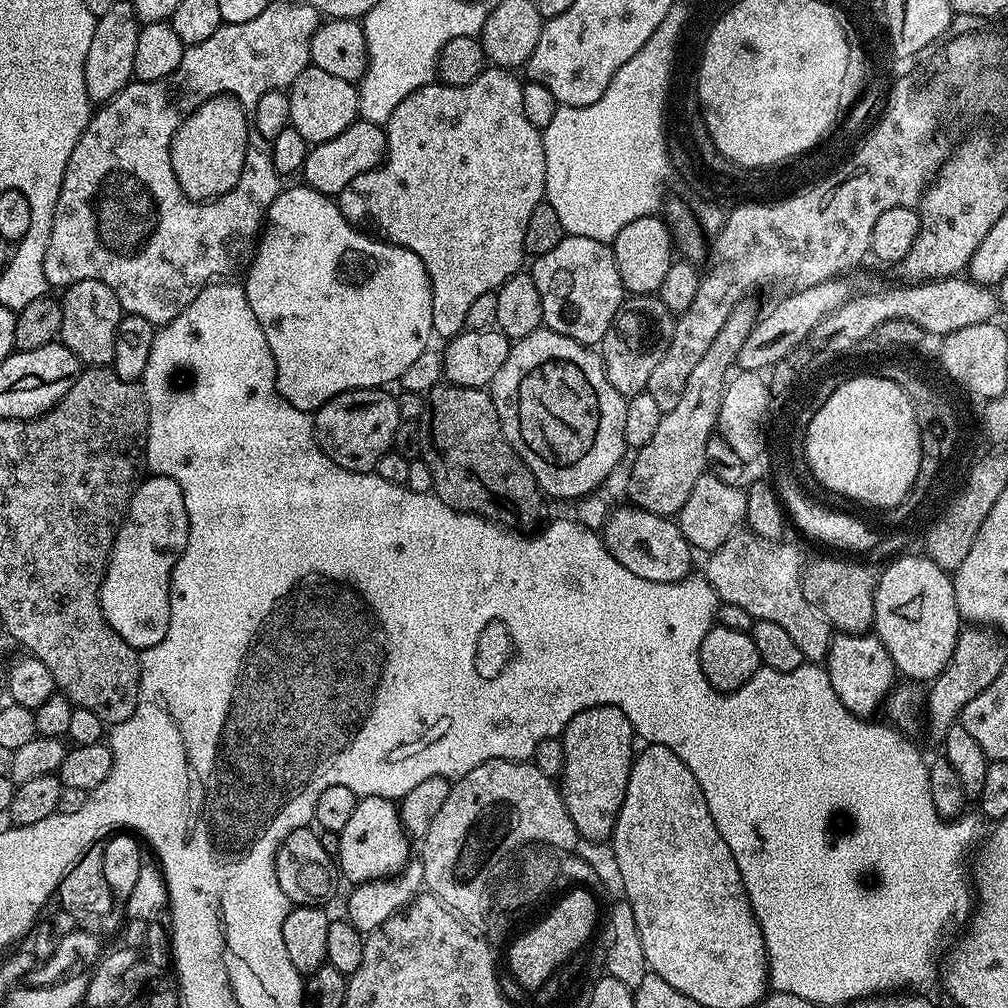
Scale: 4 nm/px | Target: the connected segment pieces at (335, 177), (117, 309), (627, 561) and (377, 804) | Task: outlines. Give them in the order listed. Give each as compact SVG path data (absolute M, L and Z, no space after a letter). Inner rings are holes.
M357 118L338 138L330 138L330 142L313 144L309 147L308 157L302 169L303 183L307 187L318 190L324 196L335 197L344 191L358 174L366 174L379 168L384 163L384 153L388 150L388 138L381 125L363 118Z
M83 280L63 289L62 326L59 343L66 345L84 366L108 366L114 358L114 338L118 334L122 309L114 290L106 282Z
M635 506L627 507L613 507L602 529L602 539L610 554L618 558L618 562L622 562L630 574L638 574L638 578L646 578L650 582L678 584L688 577L693 571L694 549L682 534L679 523Z
M381 796L357 799L350 822L342 826L339 834L338 868L343 879L345 876L346 879L352 880L353 885L382 880L384 877L395 877L410 860L410 837L404 831L404 823L400 820L400 810L395 800L387 800Z

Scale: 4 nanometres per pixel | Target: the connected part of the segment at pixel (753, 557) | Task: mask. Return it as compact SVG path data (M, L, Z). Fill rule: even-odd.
M737 530L729 540L707 557L706 578L723 603L742 606L753 621L778 622L794 638L805 661L820 662L827 657L834 629L828 619L802 594L800 552L789 542L773 542L751 530Z

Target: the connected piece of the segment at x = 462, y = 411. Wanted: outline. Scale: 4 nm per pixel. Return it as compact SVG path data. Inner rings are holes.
M447 382L438 383L426 393L423 416L419 418L418 423L421 457L430 466L434 495L442 498L446 506L450 506L455 512L499 518L505 525L515 526L520 530L532 530L545 523L546 497L532 471L524 465L522 458L502 434L498 410L492 401L491 391Z

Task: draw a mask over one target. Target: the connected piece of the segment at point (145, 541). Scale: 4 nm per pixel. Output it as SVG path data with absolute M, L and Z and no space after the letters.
M152 474L141 479L128 504L128 515L116 529L116 541L100 587L100 605L106 622L131 648L158 646L166 638L172 571L187 541L188 515L182 486L169 476Z

